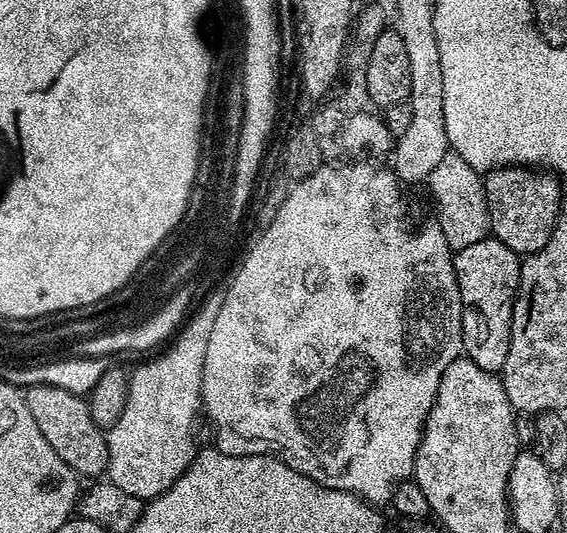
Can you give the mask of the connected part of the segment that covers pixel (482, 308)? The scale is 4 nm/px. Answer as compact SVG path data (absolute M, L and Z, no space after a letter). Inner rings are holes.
M488 235L454 252L455 279L461 296L461 343L464 356L483 371L500 374L507 363L507 347L513 334L513 304L521 278L522 258L511 247Z

